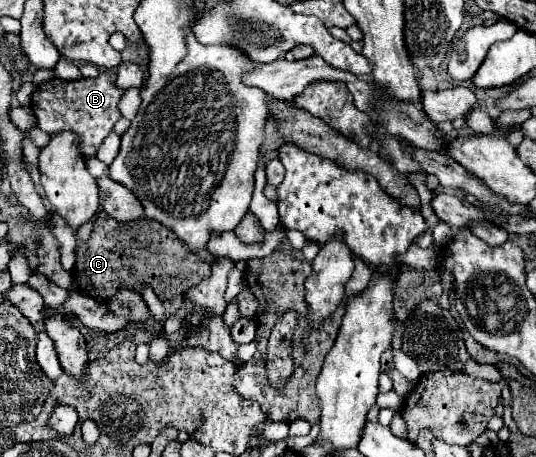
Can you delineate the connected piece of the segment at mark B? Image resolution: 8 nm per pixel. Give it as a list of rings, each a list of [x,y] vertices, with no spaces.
[[[108,69],[102,71],[96,79],[52,79],[38,85],[32,95],[32,111],[38,121],[38,127],[50,135],[72,131],[78,137],[78,149],[84,155],[94,155],[104,137],[112,131],[114,123],[122,117],[118,111],[118,99],[122,91],[114,85],[114,79],[116,73]]]

